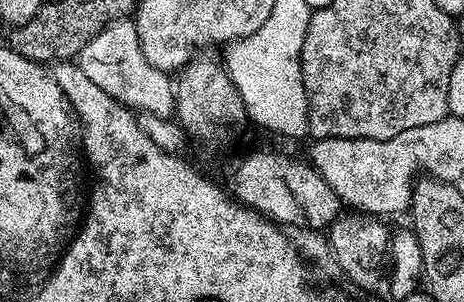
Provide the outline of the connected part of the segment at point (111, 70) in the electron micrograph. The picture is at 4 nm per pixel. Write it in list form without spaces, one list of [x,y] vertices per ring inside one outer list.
[[[133,18],[108,23],[103,31],[92,37],[92,41],[88,41],[88,45],[84,45],[84,49],[76,56],[76,62],[78,68],[117,103],[122,103],[135,112],[155,115],[161,119],[171,118],[175,114],[175,84],[167,72],[156,69],[156,65],[144,57]]]

